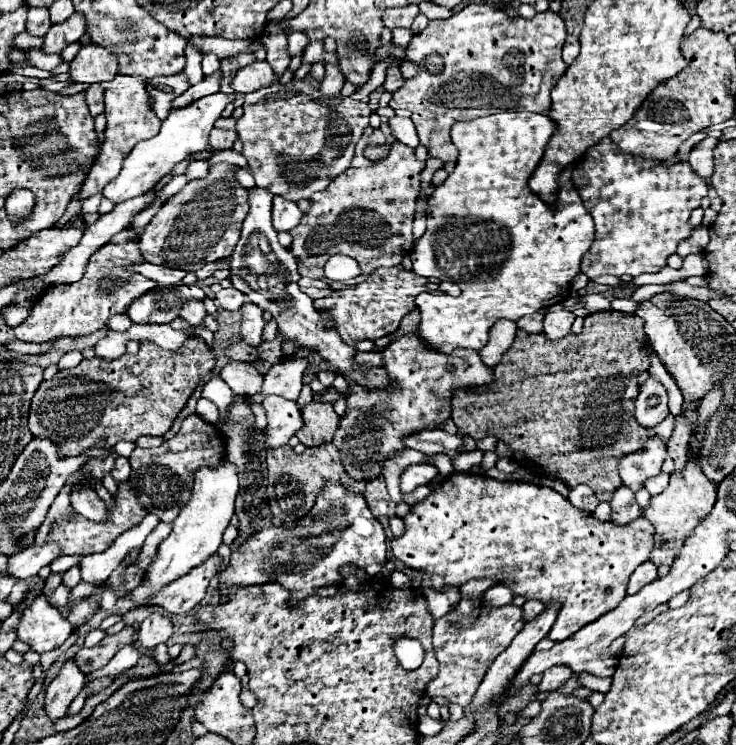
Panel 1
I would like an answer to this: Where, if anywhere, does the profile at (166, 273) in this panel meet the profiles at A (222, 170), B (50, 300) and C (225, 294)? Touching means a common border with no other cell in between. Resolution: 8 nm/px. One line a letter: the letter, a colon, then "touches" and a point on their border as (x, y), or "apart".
A: touches (167, 265)
B: touches (141, 273)
C: apart

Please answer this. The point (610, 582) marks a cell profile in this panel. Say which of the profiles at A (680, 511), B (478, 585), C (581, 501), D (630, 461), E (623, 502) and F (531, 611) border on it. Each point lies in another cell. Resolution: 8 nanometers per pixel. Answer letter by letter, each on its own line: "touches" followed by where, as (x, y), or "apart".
A: touches (653, 534)
B: touches (488, 577)
C: touches (578, 507)
D: apart
E: touches (624, 525)
F: touches (536, 599)

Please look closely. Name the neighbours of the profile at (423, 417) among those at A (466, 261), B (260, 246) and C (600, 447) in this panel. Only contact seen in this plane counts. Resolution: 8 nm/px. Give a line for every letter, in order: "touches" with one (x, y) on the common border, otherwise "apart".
A: touches (440, 351)
B: touches (384, 387)
C: touches (470, 388)

